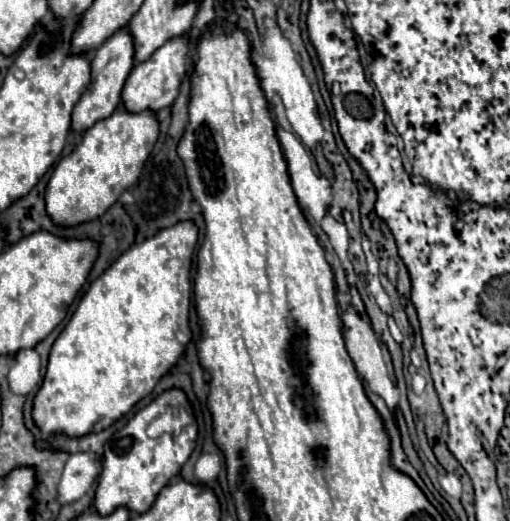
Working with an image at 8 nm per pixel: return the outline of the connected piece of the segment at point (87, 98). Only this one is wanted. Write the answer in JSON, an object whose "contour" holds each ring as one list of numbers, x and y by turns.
{"contour":[[119,29,111,35,91,57,91,83,83,93,81,101,75,105,71,115,71,129,77,133,85,133,85,129,93,127,97,121,109,117,121,103,121,87,135,65,133,57,133,39,127,29]]}

